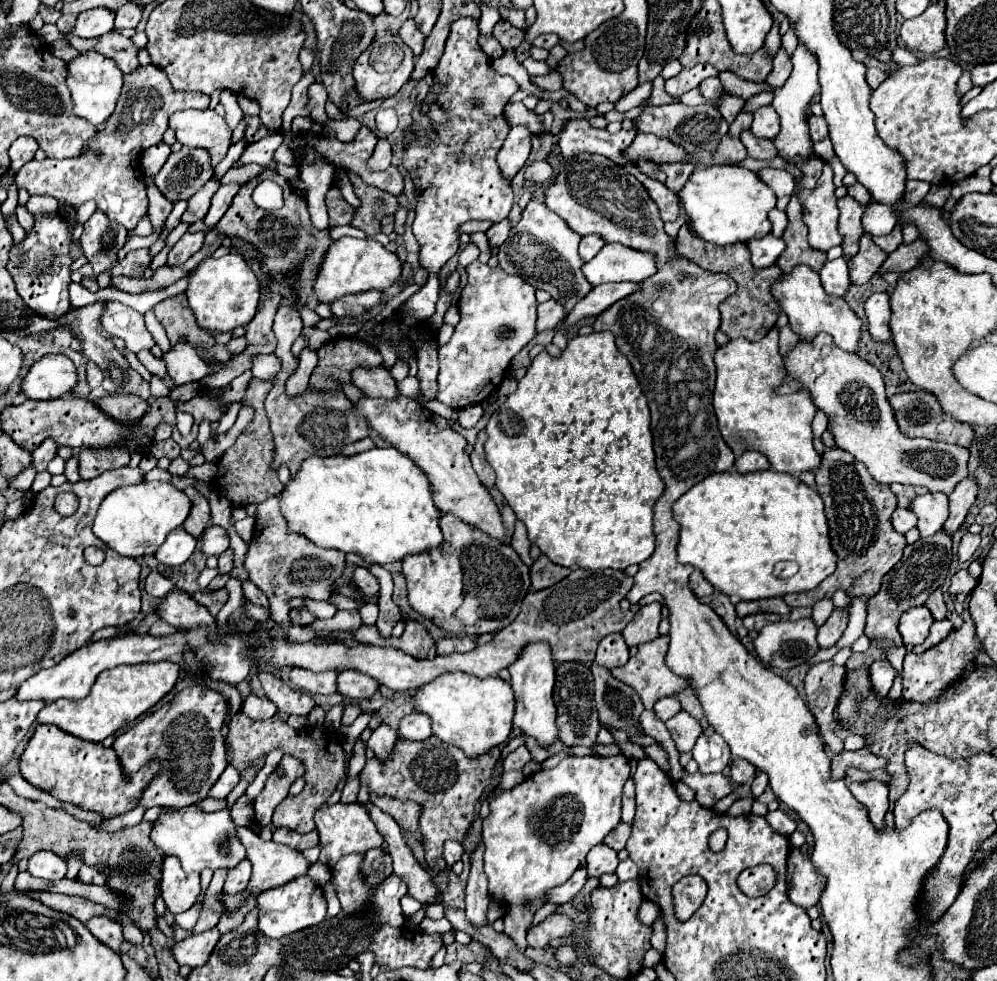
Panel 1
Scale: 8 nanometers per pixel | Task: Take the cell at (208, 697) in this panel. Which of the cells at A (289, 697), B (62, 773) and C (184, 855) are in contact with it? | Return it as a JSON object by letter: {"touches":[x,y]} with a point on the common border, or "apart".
{"A":"apart","B":{"touches":[138,769]},"C":{"touches":[180,808]}}

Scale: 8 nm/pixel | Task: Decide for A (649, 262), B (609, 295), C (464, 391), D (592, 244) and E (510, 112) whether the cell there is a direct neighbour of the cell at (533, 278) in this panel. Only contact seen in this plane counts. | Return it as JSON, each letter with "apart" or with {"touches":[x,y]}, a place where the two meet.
{"A":{"touches":[585,275]},"B":{"touches":[579,301]},"C":{"touches":[517,275]},"D":{"touches":[578,251]},"E":"apart"}

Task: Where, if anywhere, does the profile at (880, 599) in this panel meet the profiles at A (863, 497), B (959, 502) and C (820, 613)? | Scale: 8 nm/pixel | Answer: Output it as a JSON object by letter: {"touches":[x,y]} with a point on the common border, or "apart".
{"A":{"touches":[887,573]},"B":{"touches":[946,531]},"C":"apart"}

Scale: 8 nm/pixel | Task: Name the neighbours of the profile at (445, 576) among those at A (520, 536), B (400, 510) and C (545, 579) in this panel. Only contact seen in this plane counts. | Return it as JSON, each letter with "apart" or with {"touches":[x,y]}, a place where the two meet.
{"A":{"touches":[519,557]},"B":{"touches":[431,549]},"C":{"touches":[530,579]}}

